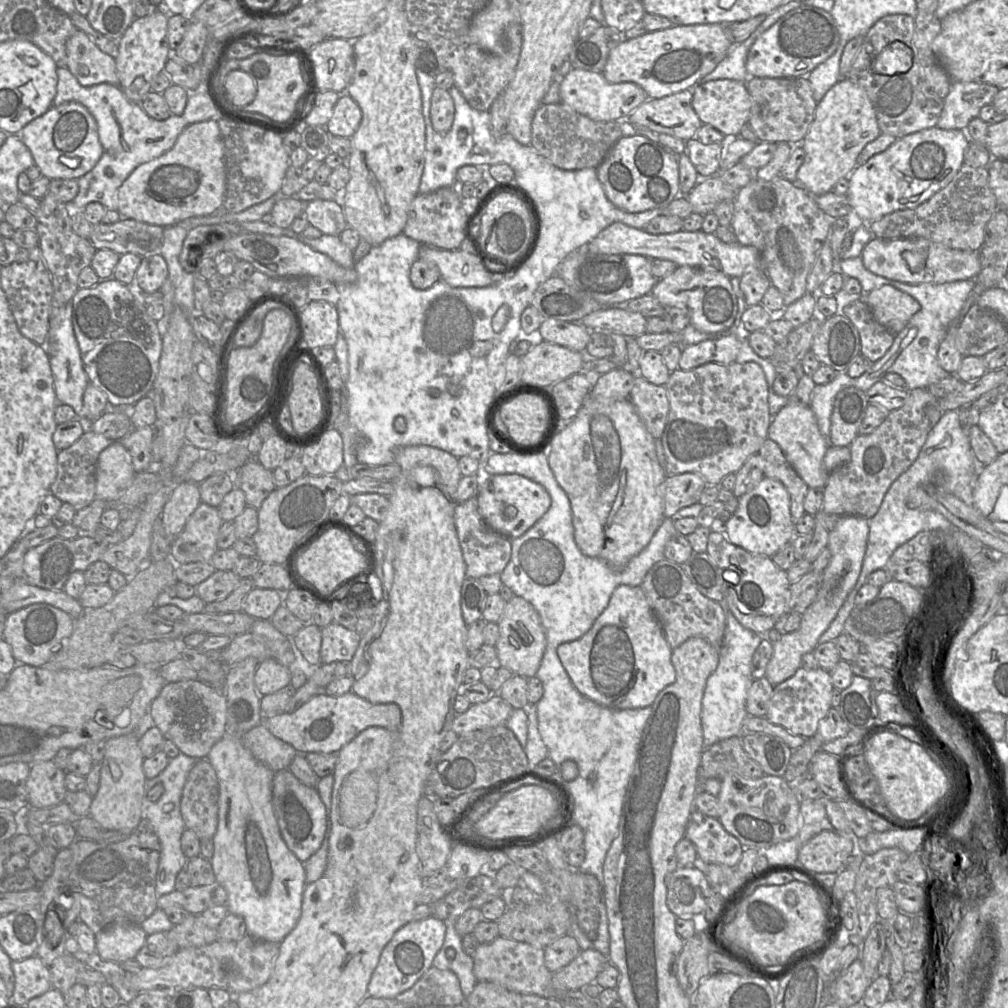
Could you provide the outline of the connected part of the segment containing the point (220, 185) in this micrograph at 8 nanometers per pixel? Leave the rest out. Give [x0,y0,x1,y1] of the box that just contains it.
[117,118,226,227]

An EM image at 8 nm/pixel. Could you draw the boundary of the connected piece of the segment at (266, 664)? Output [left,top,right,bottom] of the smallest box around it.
[254,657,291,696]

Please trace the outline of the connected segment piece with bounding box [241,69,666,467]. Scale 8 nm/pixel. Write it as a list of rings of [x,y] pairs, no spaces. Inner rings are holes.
[[[416,69],[416,76],[418,79],[418,83],[421,89],[422,95],[422,108],[423,108],[423,116],[426,127],[426,143],[425,143],[425,164],[424,170],[421,177],[421,182],[419,186],[420,194],[427,194],[434,192],[443,187],[451,187],[456,183],[456,172],[458,168],[463,165],[475,165],[478,168],[489,167],[491,165],[496,164],[507,164],[509,165],[515,174],[514,181],[508,181],[509,184],[519,191],[521,191],[527,199],[530,201],[533,206],[537,221],[538,221],[538,238],[535,249],[529,258],[529,260],[519,269],[517,273],[512,276],[506,276],[502,281],[487,286],[487,287],[467,287],[467,288],[458,288],[452,287],[447,284],[442,279],[439,279],[436,283],[434,283],[430,288],[425,290],[416,289],[411,281],[410,281],[410,269],[414,261],[418,258],[418,252],[421,244],[404,235],[403,233],[396,235],[395,237],[389,238],[385,240],[378,246],[372,246],[370,252],[364,256],[359,262],[355,263],[353,261],[353,251],[347,248],[341,241],[340,236],[337,235],[325,235],[323,234],[321,237],[312,239],[306,238],[301,234],[296,234],[291,230],[291,228],[280,228],[275,224],[267,224],[260,221],[253,222],[244,222],[241,223],[242,229],[252,233],[258,234],[269,234],[272,236],[288,236],[291,238],[297,238],[300,242],[305,245],[308,245],[315,251],[323,253],[330,257],[333,261],[344,268],[355,268],[357,273],[357,280],[352,284],[336,284],[336,287],[339,291],[339,301],[336,305],[338,311],[339,318],[339,330],[342,332],[347,346],[348,346],[348,365],[349,365],[349,374],[346,383],[344,384],[344,396],[347,403],[347,413],[349,417],[349,421],[351,424],[358,430],[358,432],[365,437],[365,444],[361,446],[357,451],[357,462],[364,465],[369,466],[383,466],[388,465],[395,462],[396,459],[396,451],[399,448],[404,448],[407,446],[418,446],[418,445],[426,445],[434,448],[438,448],[444,450],[456,458],[461,458],[463,456],[470,456],[481,464],[483,467],[485,463],[488,461],[489,455],[491,453],[489,448],[489,434],[486,431],[485,423],[484,423],[484,414],[488,404],[491,402],[495,394],[497,393],[498,387],[501,385],[505,378],[505,362],[507,357],[509,356],[509,346],[510,344],[518,339],[523,333],[521,330],[520,318],[524,309],[530,305],[532,297],[538,287],[544,283],[551,276],[556,274],[556,271],[563,260],[573,251],[580,247],[586,247],[588,243],[593,240],[602,230],[611,225],[614,222],[622,222],[630,227],[637,229],[644,229],[645,226],[654,218],[656,218],[661,212],[666,208],[655,208],[651,210],[647,210],[644,212],[638,213],[630,213],[626,212],[618,207],[616,207],[612,202],[608,200],[605,195],[604,189],[598,180],[596,168],[583,168],[580,170],[564,170],[556,167],[551,162],[549,162],[543,155],[541,155],[536,149],[534,149],[531,145],[524,146],[517,142],[511,135],[505,134],[500,137],[495,137],[493,135],[493,129],[491,126],[491,117],[489,111],[479,111],[473,109],[459,92],[456,87],[451,87],[448,91],[453,98],[455,105],[455,115],[451,129],[445,135],[440,135],[437,133],[431,122],[430,118],[430,107],[431,107],[431,97],[433,90],[435,88],[435,76],[431,76],[421,69]],[[461,129],[465,129],[467,131],[467,136],[464,140],[460,140],[458,137],[458,131]],[[502,305],[507,305],[510,310],[510,315],[508,321],[506,322],[504,328],[501,332],[495,333],[492,329],[492,317],[498,310],[498,308]],[[397,416],[403,416],[406,420],[406,431],[404,433],[398,433],[395,431],[393,427],[394,419]]]

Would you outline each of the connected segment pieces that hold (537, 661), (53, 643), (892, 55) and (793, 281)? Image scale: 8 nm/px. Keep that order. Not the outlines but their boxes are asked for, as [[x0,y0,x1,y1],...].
[[495,595,546,679],[4,603,75,667],[872,41,913,75],[730,176,831,306]]

